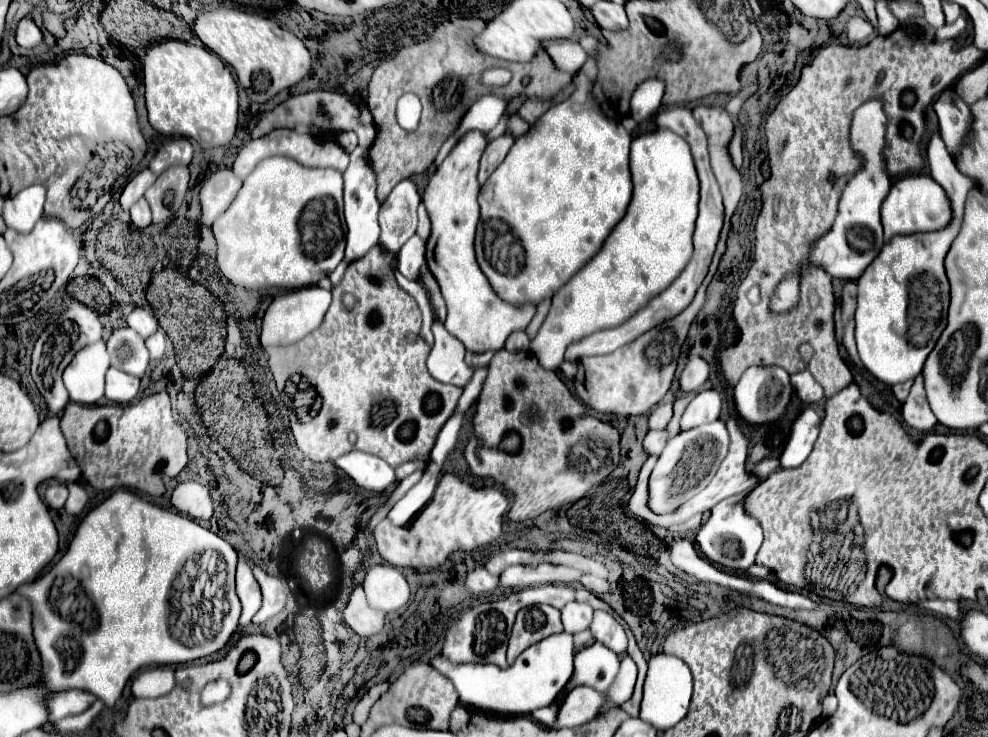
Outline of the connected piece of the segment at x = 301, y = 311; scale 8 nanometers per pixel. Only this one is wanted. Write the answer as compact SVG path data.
M305 287L305 289L275 295L271 305L265 311L265 321L259 337L261 345L273 347L273 345L293 345L301 341L305 335L309 335L321 325L329 303L331 303L331 291L325 291L319 287Z

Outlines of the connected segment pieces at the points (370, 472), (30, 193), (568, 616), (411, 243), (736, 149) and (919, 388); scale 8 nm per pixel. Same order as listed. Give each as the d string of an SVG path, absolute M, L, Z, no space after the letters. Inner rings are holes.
M351 451L339 457L335 465L341 467L359 487L375 493L381 493L397 479L395 469L391 465L387 465L383 459L375 455L367 455L361 451Z
M31 185L19 195L11 197L3 205L3 219L7 229L15 229L19 233L29 233L31 227L43 217L43 203L45 203L45 187Z
M571 601L561 609L561 621L567 633L585 631L591 625L591 619L593 619L593 609L589 603Z
M413 235L397 253L397 271L407 279L419 279L419 267L425 263L425 243Z
M735 127L735 133L733 133L733 139L729 143L729 157L731 157L731 163L735 165L737 171L741 171L741 165L743 165L743 133L739 127Z
M919 375L911 387L909 397L903 403L903 421L909 427L915 427L919 431L929 431L937 419L927 403L927 395L925 395L925 387L923 387L923 375Z

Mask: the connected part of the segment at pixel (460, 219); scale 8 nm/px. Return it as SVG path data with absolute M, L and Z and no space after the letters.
M469 131L429 179L429 185L423 193L423 203L433 223L433 233L427 243L427 265L435 275L447 303L445 329L463 341L467 349L477 353L501 349L507 337L513 331L527 329L531 317L535 315L533 303L513 305L503 301L493 291L475 257L475 233L479 223L477 169L485 145L487 139L483 133Z

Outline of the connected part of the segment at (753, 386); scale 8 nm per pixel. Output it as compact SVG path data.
M749 367L733 391L735 391L735 405L741 419L749 421L751 425L761 425L779 419L793 393L789 383L789 373L781 367Z

